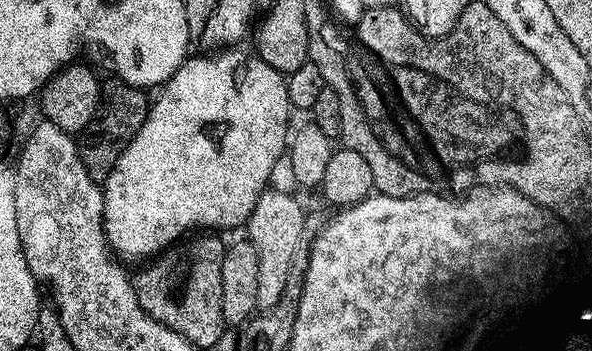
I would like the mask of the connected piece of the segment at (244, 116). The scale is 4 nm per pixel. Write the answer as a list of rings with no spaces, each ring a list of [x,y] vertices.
[[[222,48],[217,52],[206,52],[202,58],[187,57],[180,69],[161,87],[158,99],[149,103],[144,124],[139,128],[124,152],[116,160],[107,175],[102,188],[102,227],[106,233],[106,243],[119,259],[134,262],[137,258],[149,260],[155,254],[162,253],[168,246],[173,246],[183,236],[191,232],[223,232],[229,226],[241,227],[247,215],[252,212],[255,200],[267,185],[266,177],[274,166],[274,153],[279,153],[282,134],[282,106],[284,107],[284,90],[280,85],[280,75],[264,60],[260,60],[253,53],[241,54],[238,48]]]

